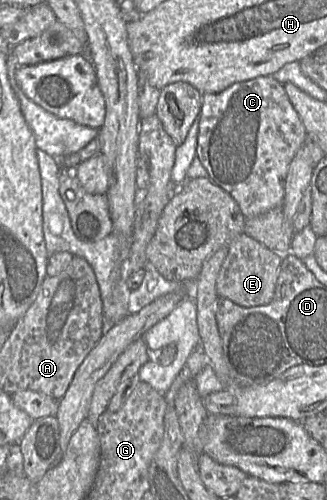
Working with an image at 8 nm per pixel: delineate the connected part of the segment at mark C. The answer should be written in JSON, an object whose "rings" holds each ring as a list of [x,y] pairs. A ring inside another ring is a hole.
{"rings":[[[259,76],[251,80],[237,82],[219,93],[206,93],[202,97],[202,106],[199,115],[199,131],[197,136],[197,158],[205,168],[208,178],[216,185],[228,192],[239,205],[239,208],[246,219],[250,219],[274,208],[282,207],[284,201],[284,183],[289,165],[296,155],[297,151],[304,145],[307,132],[303,123],[293,108],[283,84],[276,79],[267,76]]]}

